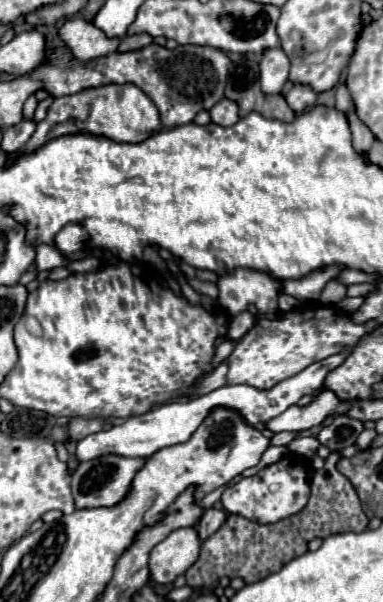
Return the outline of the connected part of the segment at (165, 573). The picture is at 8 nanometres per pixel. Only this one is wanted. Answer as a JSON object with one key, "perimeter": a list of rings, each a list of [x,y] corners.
{"perimeter":[[[178,528],[150,550],[148,570],[156,584],[172,584],[198,558],[202,540],[194,528]]]}

